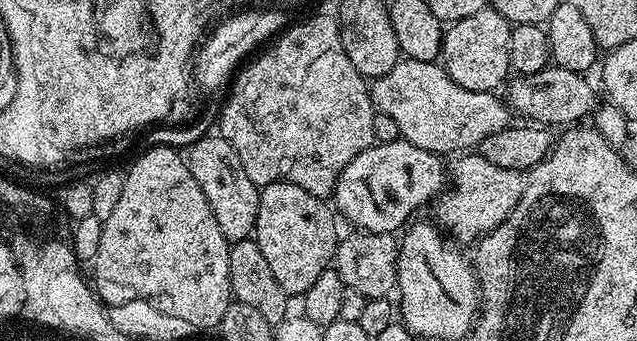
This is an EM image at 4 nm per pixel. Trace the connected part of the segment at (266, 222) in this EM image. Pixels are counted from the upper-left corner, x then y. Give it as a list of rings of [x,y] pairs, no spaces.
[[[274,182],[260,189],[253,237],[277,284],[281,284],[289,296],[301,296],[313,280],[332,265],[341,237],[334,217],[332,207],[324,199],[309,196],[309,192],[305,192],[305,188],[297,188],[297,184]]]

